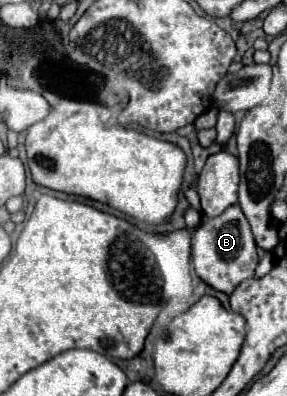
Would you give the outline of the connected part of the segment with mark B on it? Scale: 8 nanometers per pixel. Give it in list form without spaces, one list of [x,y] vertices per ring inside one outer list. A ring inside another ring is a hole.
[[[239,204],[229,206],[223,214],[215,216],[215,218],[207,218],[205,224],[193,232],[195,272],[203,282],[213,286],[215,290],[231,294],[237,284],[255,276],[257,262],[259,262],[257,244],[253,240],[251,226],[249,226],[243,210],[239,208]]]

